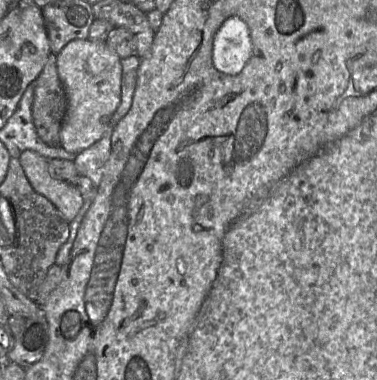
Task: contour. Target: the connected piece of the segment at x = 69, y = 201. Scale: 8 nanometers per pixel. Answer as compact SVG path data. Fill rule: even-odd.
M25 150L19 162L34 191L47 198L70 223L81 209L84 199L67 181L51 176L48 161L35 151Z

